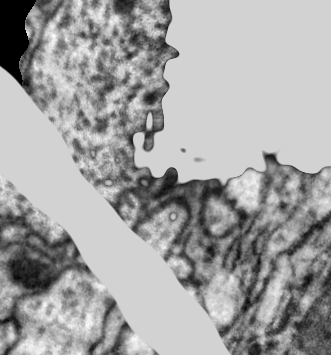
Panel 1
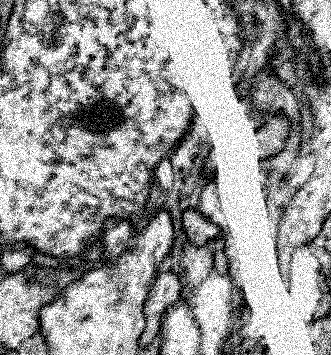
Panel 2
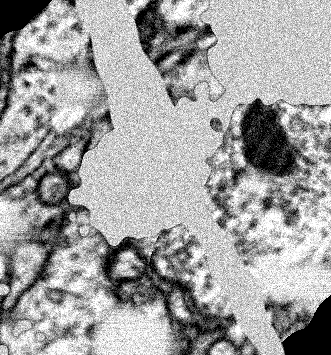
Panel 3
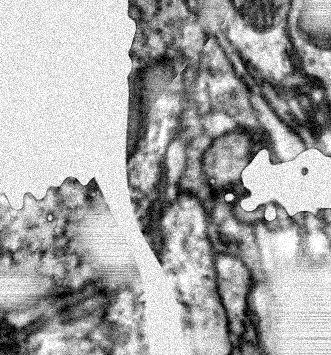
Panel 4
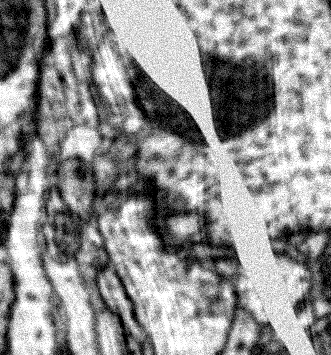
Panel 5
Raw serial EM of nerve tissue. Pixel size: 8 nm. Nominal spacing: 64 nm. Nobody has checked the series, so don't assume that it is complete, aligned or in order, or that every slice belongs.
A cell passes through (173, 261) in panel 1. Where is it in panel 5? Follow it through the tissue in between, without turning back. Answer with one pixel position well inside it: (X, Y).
(111, 289)

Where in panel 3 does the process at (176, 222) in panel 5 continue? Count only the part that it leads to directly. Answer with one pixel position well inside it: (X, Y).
(128, 267)

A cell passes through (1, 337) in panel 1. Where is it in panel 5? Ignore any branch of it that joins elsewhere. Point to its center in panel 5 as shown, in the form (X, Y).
(244, 334)

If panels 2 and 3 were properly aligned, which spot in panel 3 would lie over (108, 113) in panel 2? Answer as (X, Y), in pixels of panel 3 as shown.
(263, 134)

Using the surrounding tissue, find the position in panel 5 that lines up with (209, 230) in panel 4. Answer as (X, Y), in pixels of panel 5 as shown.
(104, 245)

